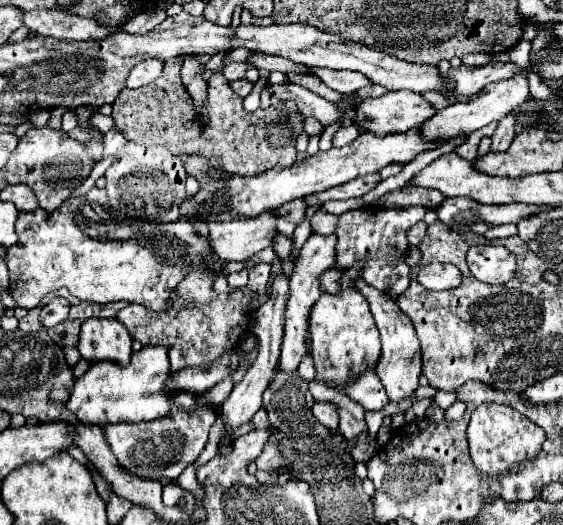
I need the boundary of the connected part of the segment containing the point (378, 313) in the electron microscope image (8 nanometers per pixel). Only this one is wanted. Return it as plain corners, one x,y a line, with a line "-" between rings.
361,277
355,279
355,287
369,301
373,319
381,333
381,357
379,357
375,371
387,391
387,397
391,401
399,403
401,399
405,399
407,395
411,395
417,389
417,381
421,375
421,347
419,347
419,339
417,339
415,331
413,331
413,323
409,323
409,317
397,307
397,303
393,299
389,299
389,295
367,285

